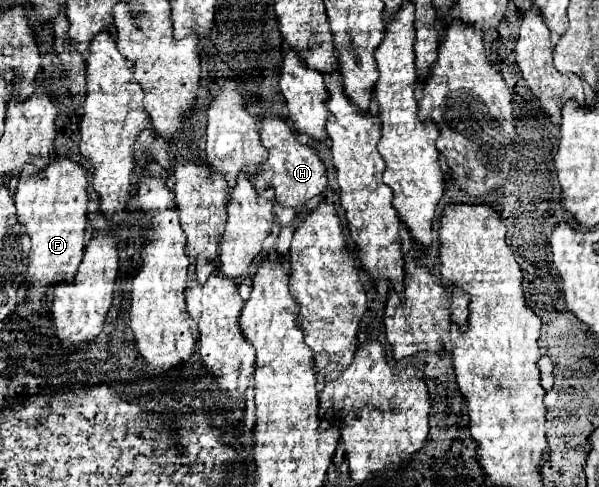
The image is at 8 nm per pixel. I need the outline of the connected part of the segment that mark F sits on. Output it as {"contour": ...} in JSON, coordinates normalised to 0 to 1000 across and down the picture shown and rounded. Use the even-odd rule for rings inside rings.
{"contour":[[[93,318],[87,322],[87,331],[80,331],[80,339],[73,347],[67,347],[67,355],[60,355],[57,339],[40,339],[37,355],[33,355],[33,376],[27,388],[27,441],[30,454],[40,462],[33,478],[50,483],[53,491],[53,511],[47,520],[47,565],[43,565],[43,585],[47,585],[47,614],[53,618],[53,634],[57,643],[67,630],[67,618],[77,614],[77,589],[87,581],[100,581],[100,577],[120,577],[120,569],[127,565],[127,552],[137,536],[140,524],[140,487],[144,487],[144,458],[147,458],[147,347],[137,335],[120,331],[110,318]]]}

